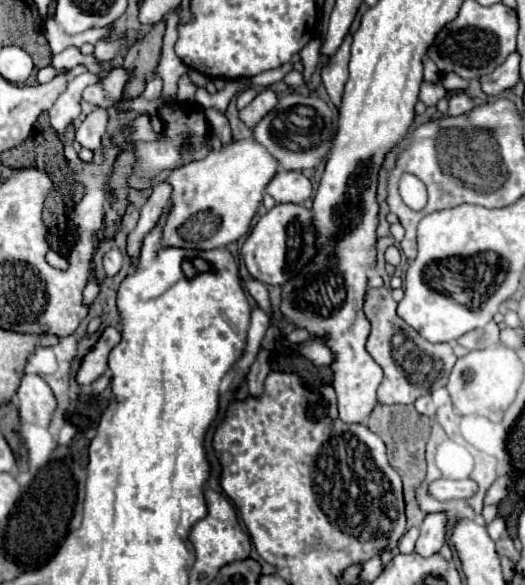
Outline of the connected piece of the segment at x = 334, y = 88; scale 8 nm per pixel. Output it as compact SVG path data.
M348 33L336 51L328 59L328 63L322 67L322 81L324 87L332 99L332 103L338 107L340 105L340 95L344 89L344 83L348 81L348 61L350 61L350 45L352 45L352 33Z

